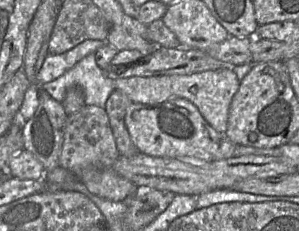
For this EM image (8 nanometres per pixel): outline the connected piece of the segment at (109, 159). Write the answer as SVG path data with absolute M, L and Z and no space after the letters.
M86 104L80 111L68 117L58 166L72 173L92 194L115 202L125 202L137 189L136 185L112 169L119 156L104 108Z

